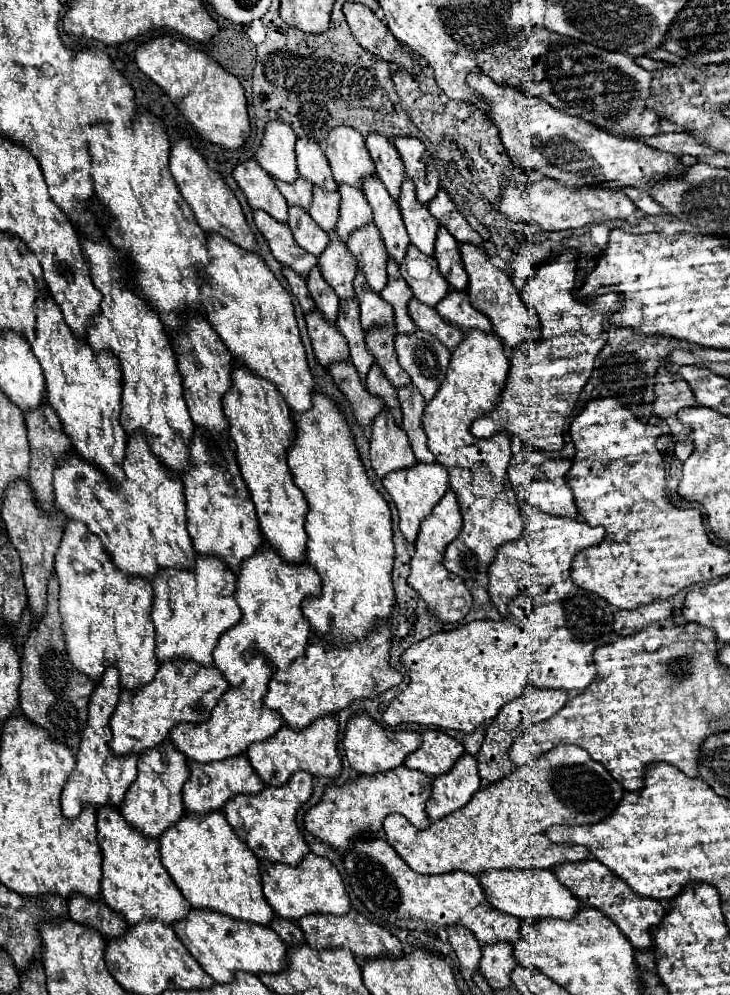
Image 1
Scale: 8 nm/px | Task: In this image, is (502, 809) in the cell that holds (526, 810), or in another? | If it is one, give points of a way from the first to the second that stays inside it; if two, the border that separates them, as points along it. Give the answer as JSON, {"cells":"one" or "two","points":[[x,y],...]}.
{"cells":"one","points":[[514,808]]}

